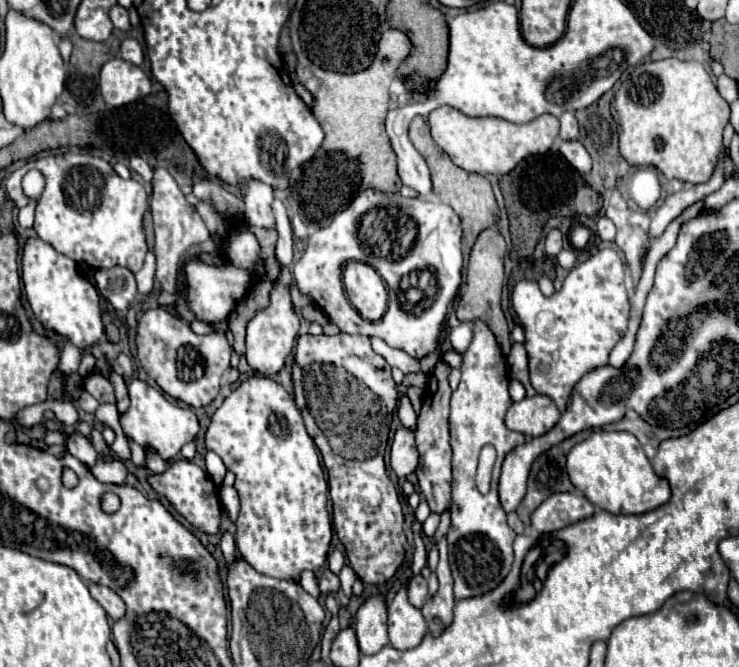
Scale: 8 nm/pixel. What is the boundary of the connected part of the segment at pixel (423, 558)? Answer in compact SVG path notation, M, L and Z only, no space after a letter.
M415 529L415 557L413 557L413 565L411 565L411 577L415 577L425 567L425 563L427 563L427 551L425 551L419 531Z

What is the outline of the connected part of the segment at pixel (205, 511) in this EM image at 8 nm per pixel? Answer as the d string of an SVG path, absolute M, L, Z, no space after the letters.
M171 461L161 475L151 475L149 483L153 489L169 499L169 503L197 529L205 533L217 533L219 521L221 521L221 501L217 495L217 487L213 481L203 473L201 467L197 467L193 461Z

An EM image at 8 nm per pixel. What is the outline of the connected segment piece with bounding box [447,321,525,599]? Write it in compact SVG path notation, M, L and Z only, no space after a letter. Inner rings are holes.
M473 321L473 341L463 353L461 381L451 397L451 447L453 447L453 503L451 503L451 529L449 543L449 567L455 579L455 599L479 597L493 591L509 573L513 563L513 539L515 533L507 525L507 513L497 497L497 479L505 455L517 445L525 443L521 433L505 427L505 413L513 403L507 385L509 373L505 357L499 351L495 335L483 321ZM483 445L495 445L497 465L491 491L481 495L475 487L477 459Z

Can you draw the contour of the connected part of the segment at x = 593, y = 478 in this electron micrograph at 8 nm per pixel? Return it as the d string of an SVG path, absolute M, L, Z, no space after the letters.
M595 431L589 439L575 445L567 455L571 483L593 505L615 515L639 515L665 505L671 497L669 483L659 477L645 457L635 435L625 431Z

